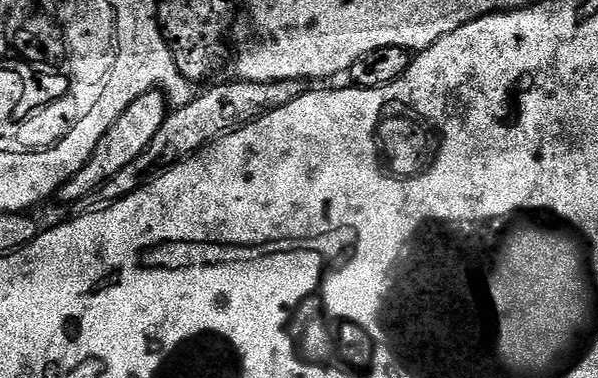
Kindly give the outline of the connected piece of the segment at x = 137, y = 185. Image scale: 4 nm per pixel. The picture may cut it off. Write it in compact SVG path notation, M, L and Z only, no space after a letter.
M240 79L232 80L225 81L222 85L210 84L208 86L210 89L206 93L198 92L190 97L188 103L176 106L169 112L167 119L163 119L163 127L159 127L159 132L152 137L151 143L147 143L147 148L132 163L127 163L127 167L123 167L119 175L106 181L104 187L97 190L96 200L110 205L139 191L173 166L181 164L192 153L198 153L218 137L225 136L227 131L239 129L242 125L250 125L263 113L287 107L287 103L295 103L295 99L299 99L299 95L307 91L304 81L255 83Z

